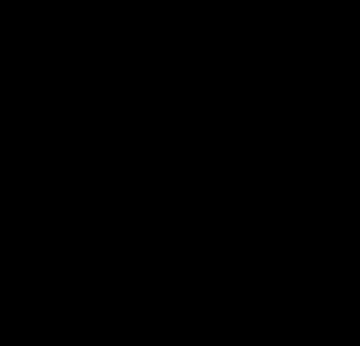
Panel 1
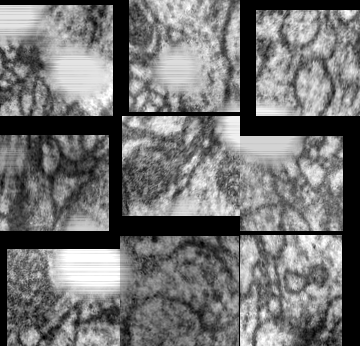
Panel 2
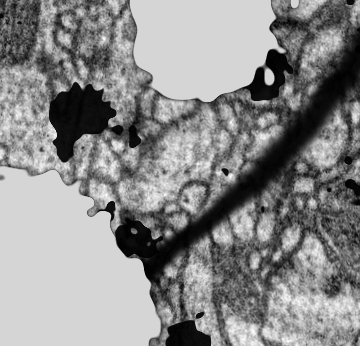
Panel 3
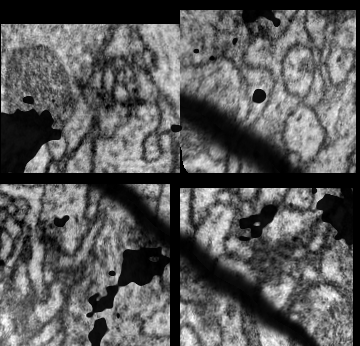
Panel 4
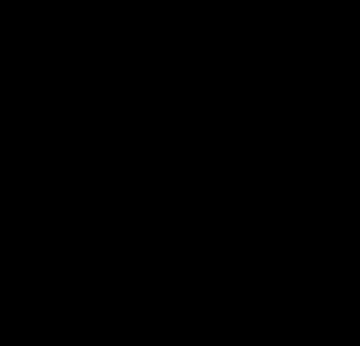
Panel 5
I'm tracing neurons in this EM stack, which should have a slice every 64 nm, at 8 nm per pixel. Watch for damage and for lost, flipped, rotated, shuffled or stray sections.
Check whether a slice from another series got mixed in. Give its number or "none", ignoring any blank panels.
none

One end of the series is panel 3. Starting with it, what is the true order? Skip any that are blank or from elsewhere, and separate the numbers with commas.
3, 2, 4

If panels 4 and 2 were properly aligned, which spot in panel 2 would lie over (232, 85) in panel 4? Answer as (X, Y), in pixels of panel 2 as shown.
(220, 266)

